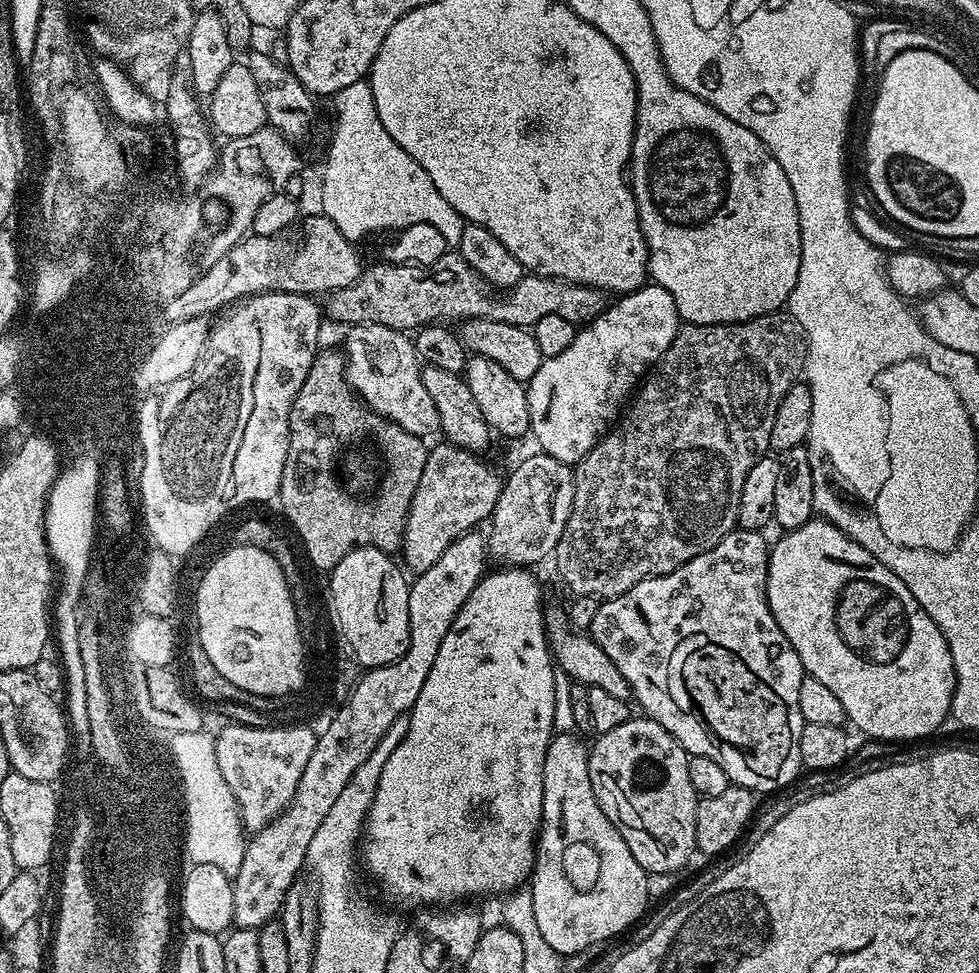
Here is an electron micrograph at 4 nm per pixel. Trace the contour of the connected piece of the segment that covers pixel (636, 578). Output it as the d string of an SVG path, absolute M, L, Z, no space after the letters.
M784 310L771 312L753 320L743 320L737 324L681 323L674 342L670 342L666 354L662 354L660 361L652 365L643 377L638 391L631 397L622 415L601 436L600 441L590 450L590 454L583 456L579 464L575 465L574 506L570 510L570 518L566 518L566 530L562 530L562 538L558 538L558 546L554 553L556 572L564 579L564 584L572 591L573 597L594 596L601 601L612 600L615 596L626 594L626 590L638 586L638 582L646 578L665 576L678 570L678 566L690 562L690 558L698 558L698 554L713 548L726 533L737 527L742 482L746 482L750 466L754 466L754 462L768 448L770 426L774 426L774 414L778 414L778 406L786 390L790 390L790 386L801 379L807 359L808 342L804 338L804 332L800 329L799 322Z

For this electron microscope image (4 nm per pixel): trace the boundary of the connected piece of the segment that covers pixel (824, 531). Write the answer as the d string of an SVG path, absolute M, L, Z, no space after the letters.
M813 518L807 520L802 526L797 528L785 531L784 536L781 538L777 544L773 543L771 545L769 554L768 554L768 577L766 578L766 594L768 595L768 605L770 610L774 614L774 618L778 622L778 626L782 630L782 634L786 634L786 638L790 642L790 646L794 646L794 650L798 654L798 658L802 662L805 673L814 678L818 678L818 682L823 682L831 692L838 697L838 702L842 702L844 707L844 714L847 720L847 723L850 725L853 724L860 732L865 732L866 735L872 736L873 741L876 742L904 742L900 740L920 740L923 736L928 736L931 732L936 732L940 728L940 723L945 719L949 719L950 713L952 711L952 696L956 692L956 667L952 661L952 651L950 646L946 646L946 638L942 638L942 630L938 630L938 626L930 618L930 614L926 614L926 610L922 610L922 606L918 606L918 602L914 598L914 594L910 594L910 590L906 590L906 586L902 581L897 578L892 571L887 568L882 562L878 562L878 558L874 558L874 554L870 554L870 550L866 550L862 546L858 546L856 540L851 540L846 534L842 534L842 530L838 530L838 526L834 526L829 520L821 520L819 518Z

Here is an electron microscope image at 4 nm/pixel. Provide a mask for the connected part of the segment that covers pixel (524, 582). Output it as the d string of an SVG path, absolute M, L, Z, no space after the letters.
M504 566L500 572L489 571L483 580L478 582L478 586L474 586L474 590L470 594L470 598L466 598L466 602L462 606L462 610L458 610L458 618L454 618L454 626L450 626L450 634L446 634L446 638L442 638L442 647L438 649L438 655L434 658L434 666L430 666L430 674L426 674L426 682L422 682L422 691L418 693L418 702L414 702L411 712L407 713L406 723L408 729L402 738L402 742L398 742L398 746L394 746L394 754L390 754L390 758L386 758L386 766L382 766L382 778L378 778L378 790L376 796L372 799L372 805L368 811L368 818L364 821L362 829L362 856L364 852L364 868L380 883L380 888L388 896L393 896L396 900L401 900L404 904L420 904L416 906L448 906L453 902L468 902L471 896L496 896L508 894L513 889L521 887L531 877L532 870L536 866L536 849L540 839L540 823L544 817L544 767L546 766L546 750L550 746L554 731L552 723L554 722L554 706L558 702L556 696L556 676L557 669L554 667L554 661L551 651L548 647L548 636L544 631L544 612L540 608L540 584L531 576L529 569L524 566Z

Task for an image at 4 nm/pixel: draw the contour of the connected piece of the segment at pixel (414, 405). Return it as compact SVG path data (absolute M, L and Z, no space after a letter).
M354 324L347 329L342 351L346 361L344 372L353 393L371 411L402 426L410 434L421 438L440 432L438 406L422 382L422 361L416 352L413 337L381 324Z

